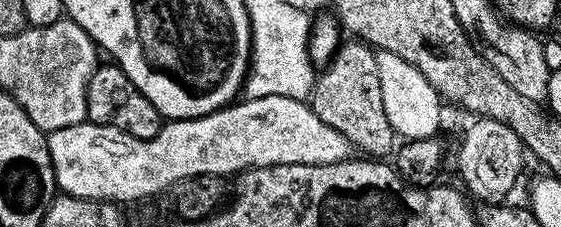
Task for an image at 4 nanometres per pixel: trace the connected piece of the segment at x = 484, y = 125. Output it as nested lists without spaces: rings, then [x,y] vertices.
[[[478,118],[467,131],[461,149],[459,151],[459,171],[461,177],[469,189],[468,194],[482,204],[502,204],[506,202],[511,191],[514,189],[517,179],[523,167],[525,150],[517,134],[507,124],[499,120]]]

